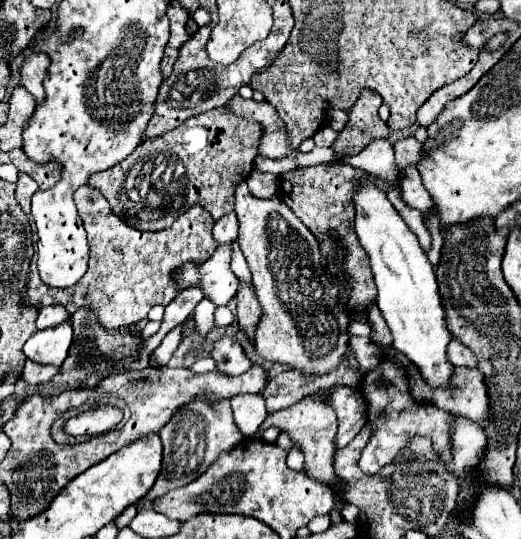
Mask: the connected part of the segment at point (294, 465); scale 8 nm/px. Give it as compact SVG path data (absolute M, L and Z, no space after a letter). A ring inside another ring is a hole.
M293 448L287 454L287 465L293 470L297 470L306 474L304 456L302 452L296 448Z

